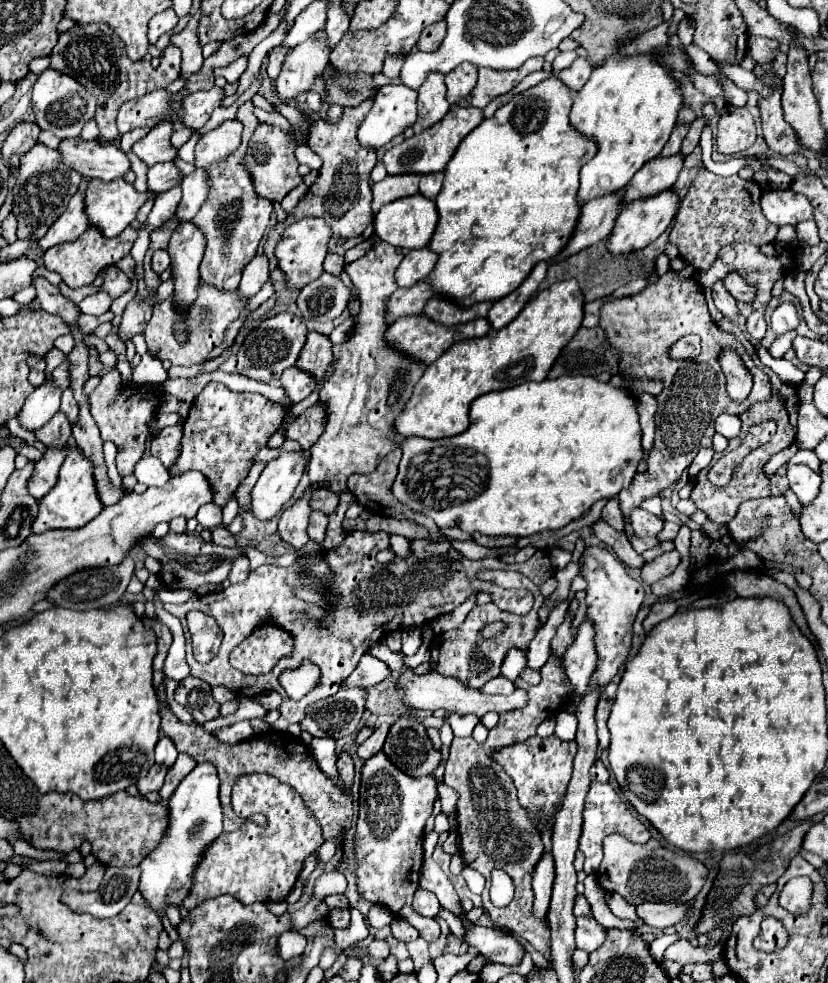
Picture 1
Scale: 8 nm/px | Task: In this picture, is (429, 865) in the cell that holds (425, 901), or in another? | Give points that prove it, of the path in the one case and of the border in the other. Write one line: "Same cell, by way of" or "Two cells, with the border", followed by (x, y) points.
Two cells, with the border (419, 887), (423, 888), (424, 890), (433, 892), (436, 895), (436, 898), (438, 898), (438, 900), (440, 901), (441, 907)

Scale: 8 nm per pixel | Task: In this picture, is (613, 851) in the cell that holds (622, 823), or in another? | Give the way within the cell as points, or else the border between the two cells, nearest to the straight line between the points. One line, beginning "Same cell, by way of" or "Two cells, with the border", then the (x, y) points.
Two cells, with the border (595, 873), (603, 860), (603, 839), (606, 836), (618, 833), (625, 836), (630, 842), (638, 844), (645, 844), (651, 837)

